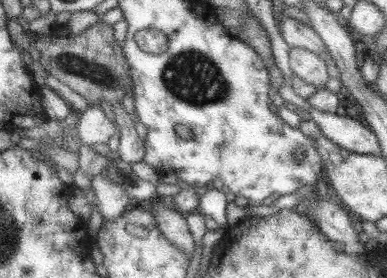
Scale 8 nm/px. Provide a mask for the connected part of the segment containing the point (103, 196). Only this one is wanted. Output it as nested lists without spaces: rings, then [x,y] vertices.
[[[103,171],[91,177],[91,187],[103,219],[114,220],[127,209],[130,197],[119,185],[109,181]]]

